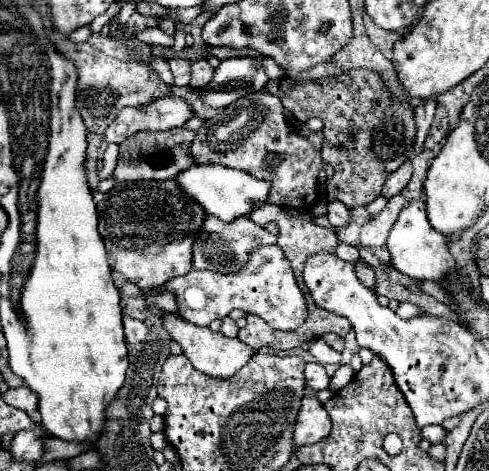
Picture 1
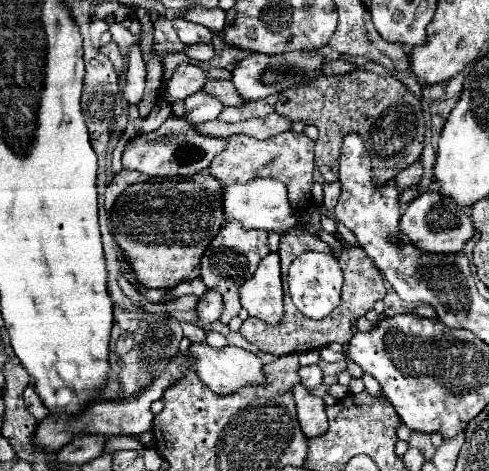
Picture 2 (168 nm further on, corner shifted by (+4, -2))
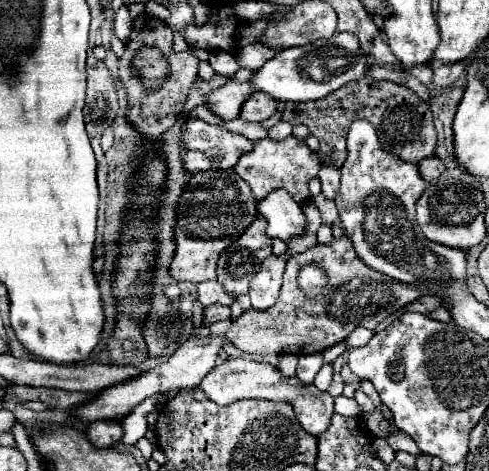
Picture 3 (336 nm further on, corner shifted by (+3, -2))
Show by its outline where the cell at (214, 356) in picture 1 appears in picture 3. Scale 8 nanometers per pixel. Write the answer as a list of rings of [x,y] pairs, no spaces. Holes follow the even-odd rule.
[[[227,359],[223,365],[217,365],[211,369],[211,373],[201,381],[199,385],[207,399],[219,405],[231,405],[241,399],[269,399],[269,401],[287,401],[301,427],[311,433],[319,435],[329,427],[329,421],[333,417],[333,397],[329,393],[319,391],[313,383],[299,383],[297,377],[283,377],[279,369],[267,365],[267,363],[255,363],[247,359]]]

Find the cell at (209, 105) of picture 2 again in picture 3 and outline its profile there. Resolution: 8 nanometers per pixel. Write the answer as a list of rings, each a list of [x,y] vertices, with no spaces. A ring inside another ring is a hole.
[[[229,81],[221,89],[213,91],[209,97],[207,107],[217,113],[221,119],[237,119],[243,103],[255,93],[255,89],[249,83],[235,83]]]

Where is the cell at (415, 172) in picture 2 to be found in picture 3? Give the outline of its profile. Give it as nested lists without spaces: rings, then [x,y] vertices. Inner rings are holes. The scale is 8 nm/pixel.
[[[435,155],[419,161],[419,169],[421,169],[421,175],[423,175],[423,179],[425,179],[427,183],[437,181],[437,179],[441,177],[441,173],[445,173],[443,161],[441,161],[439,157],[435,157]]]

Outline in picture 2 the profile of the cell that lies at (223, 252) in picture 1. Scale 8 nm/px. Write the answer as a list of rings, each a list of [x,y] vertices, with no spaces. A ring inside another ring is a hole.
[[[238,221],[224,223],[222,231],[218,231],[218,235],[210,243],[210,247],[204,251],[202,263],[200,263],[200,279],[204,281],[206,287],[218,289],[224,295],[224,311],[222,311],[222,317],[220,317],[220,321],[224,325],[228,325],[230,319],[236,317],[238,311],[240,311],[238,287],[256,271],[260,259],[268,253],[270,253],[268,233],[266,231],[248,231]]]

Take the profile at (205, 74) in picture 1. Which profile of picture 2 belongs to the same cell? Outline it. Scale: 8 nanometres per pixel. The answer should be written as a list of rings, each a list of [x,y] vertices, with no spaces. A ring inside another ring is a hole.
[[[210,79],[204,83],[204,91],[220,99],[222,105],[242,105],[244,103],[240,95],[236,95],[236,89],[228,79]]]

